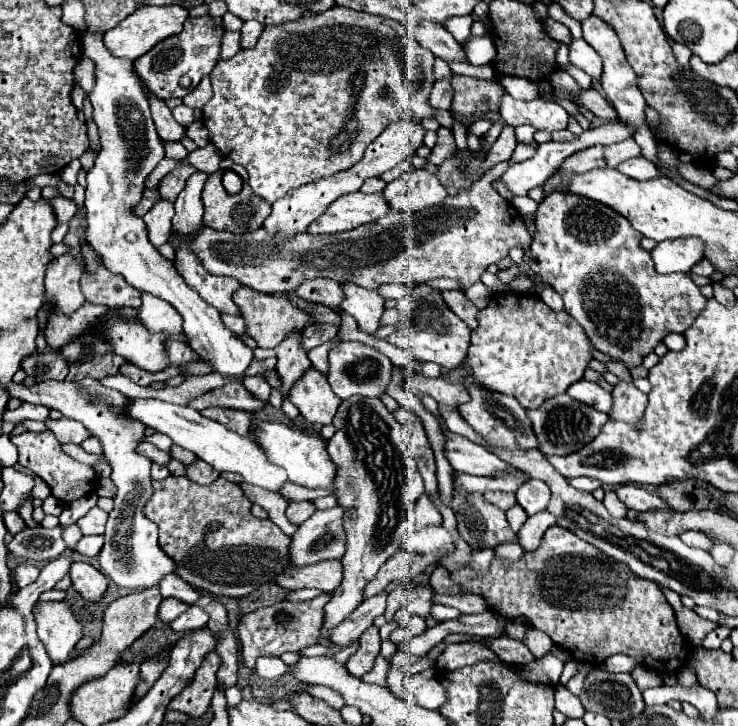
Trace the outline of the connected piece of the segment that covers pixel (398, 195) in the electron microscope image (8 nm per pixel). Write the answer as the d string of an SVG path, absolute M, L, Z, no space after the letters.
M412 169L384 187L384 197L392 209L414 213L426 205L436 205L446 197L446 189L438 183L436 175L426 169Z

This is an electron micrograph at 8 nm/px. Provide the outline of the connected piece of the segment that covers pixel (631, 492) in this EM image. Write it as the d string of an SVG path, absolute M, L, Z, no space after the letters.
M624 485L624 487L618 487L616 495L618 495L618 499L620 499L626 507L630 507L630 509L638 509L638 511L670 509L658 495L648 493L646 489L636 487L636 485Z

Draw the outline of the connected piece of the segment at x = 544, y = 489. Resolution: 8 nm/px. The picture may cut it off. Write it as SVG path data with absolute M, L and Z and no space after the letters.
M528 479L526 483L520 485L520 489L516 491L518 497L518 505L528 513L534 515L538 511L544 511L548 507L550 501L550 489L544 481L538 479Z

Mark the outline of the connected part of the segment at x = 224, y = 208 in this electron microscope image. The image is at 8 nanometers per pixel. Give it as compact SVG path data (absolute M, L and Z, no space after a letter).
M224 171L212 173L204 185L204 191L202 191L204 223L210 225L212 229L220 229L220 231L224 229L224 231L232 231L232 233L246 233L246 231L260 229L264 219L270 215L270 205L252 193L246 179L244 179L244 189L238 195L228 195L222 187L222 175L224 175Z

